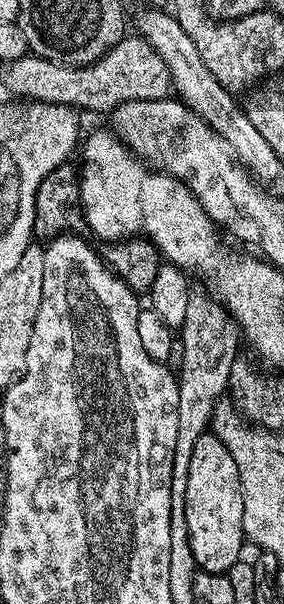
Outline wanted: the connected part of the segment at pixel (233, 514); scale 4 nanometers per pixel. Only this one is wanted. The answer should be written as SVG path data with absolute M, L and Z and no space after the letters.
M211 432L199 436L199 440L195 440L194 450L191 451L191 468L187 468L185 515L191 552L197 561L198 571L223 574L236 562L242 561L241 546L246 545L246 540L243 532L243 492L239 484L239 468L235 468L235 459L231 457L231 452L227 452L227 444L223 444L223 440L219 440Z

